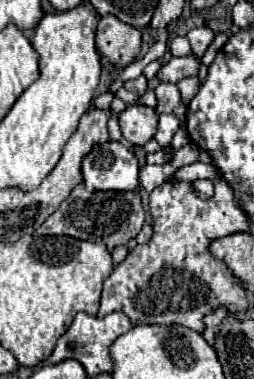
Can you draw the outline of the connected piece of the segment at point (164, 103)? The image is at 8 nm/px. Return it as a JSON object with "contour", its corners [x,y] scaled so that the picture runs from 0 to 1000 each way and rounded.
{"contour":[[[634,216],[610,232],[610,253],[618,253],[618,296],[626,301],[681,301],[705,311],[713,332],[728,332],[728,311],[736,311],[736,274],[713,269],[713,248],[705,232],[689,222],[665,216]]]}

